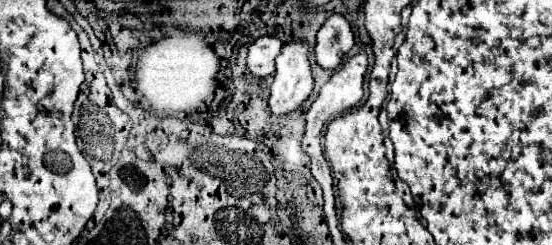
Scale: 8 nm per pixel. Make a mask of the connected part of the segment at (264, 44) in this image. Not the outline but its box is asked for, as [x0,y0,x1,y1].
[246,36,282,78]

